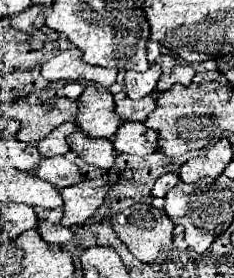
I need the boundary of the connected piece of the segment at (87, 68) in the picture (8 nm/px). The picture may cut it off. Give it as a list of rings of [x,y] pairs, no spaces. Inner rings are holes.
[[[71,47],[41,67],[41,75],[49,81],[95,81],[103,89],[115,83],[119,71],[117,69],[107,69],[107,67],[97,67],[97,65],[87,65],[83,61],[83,51],[79,47]]]

